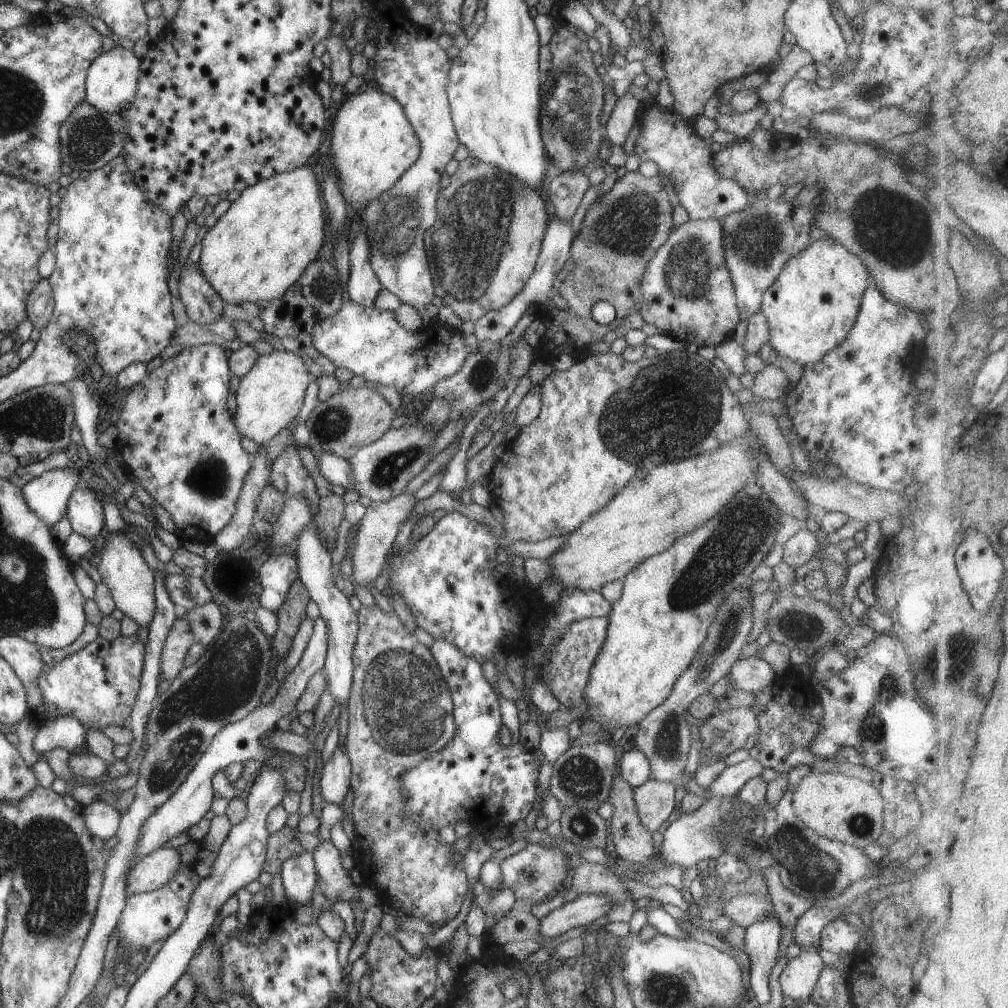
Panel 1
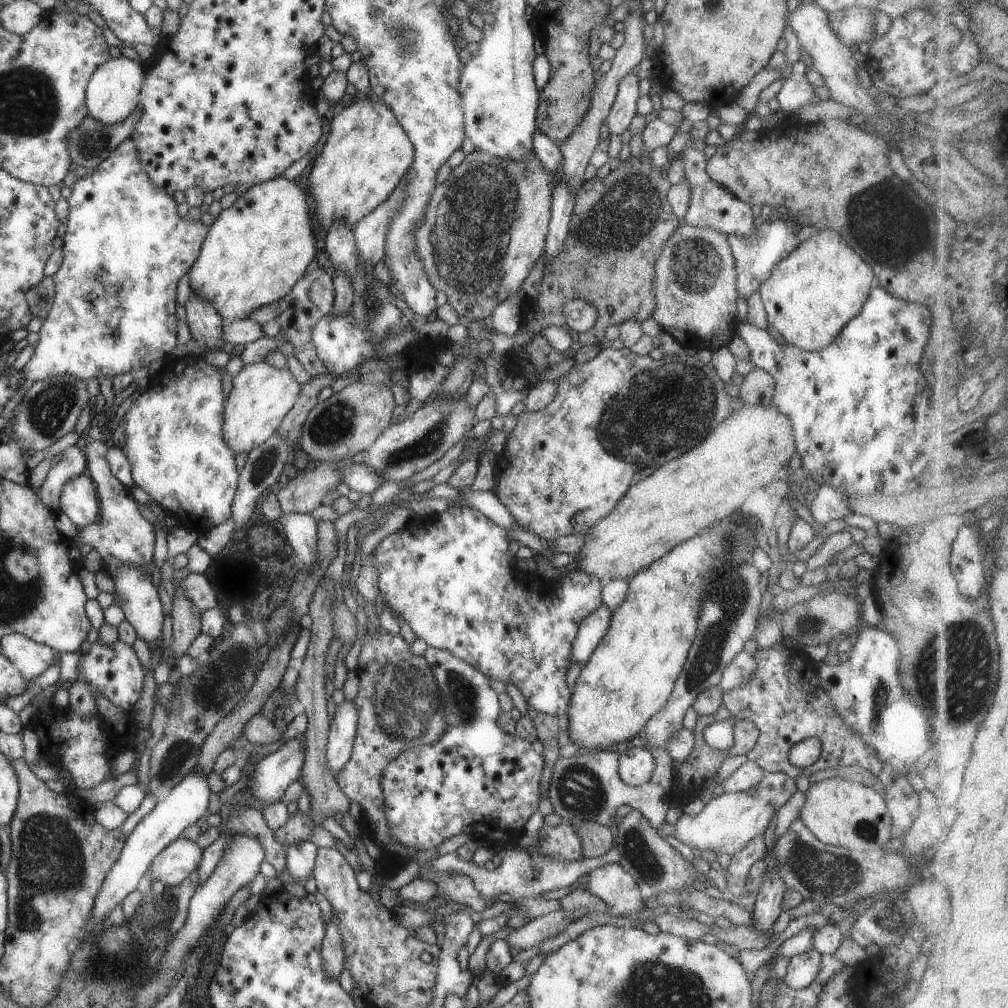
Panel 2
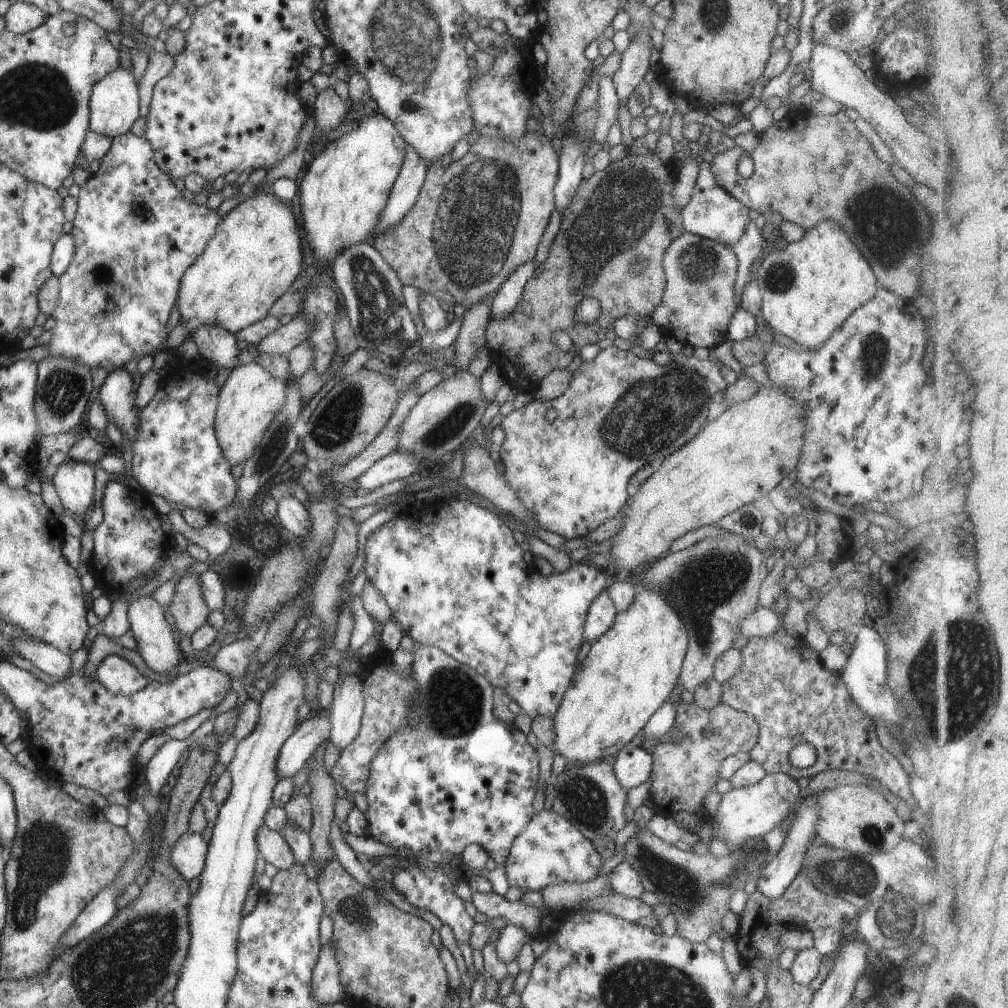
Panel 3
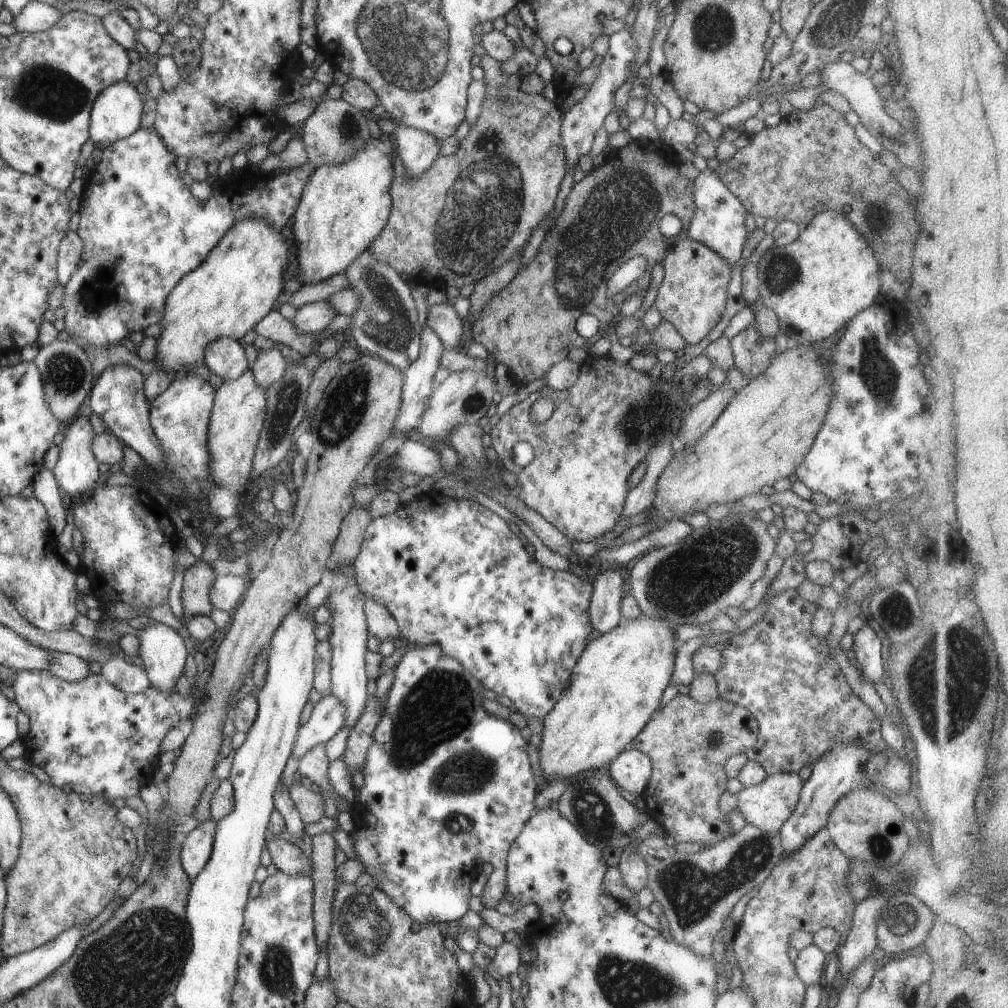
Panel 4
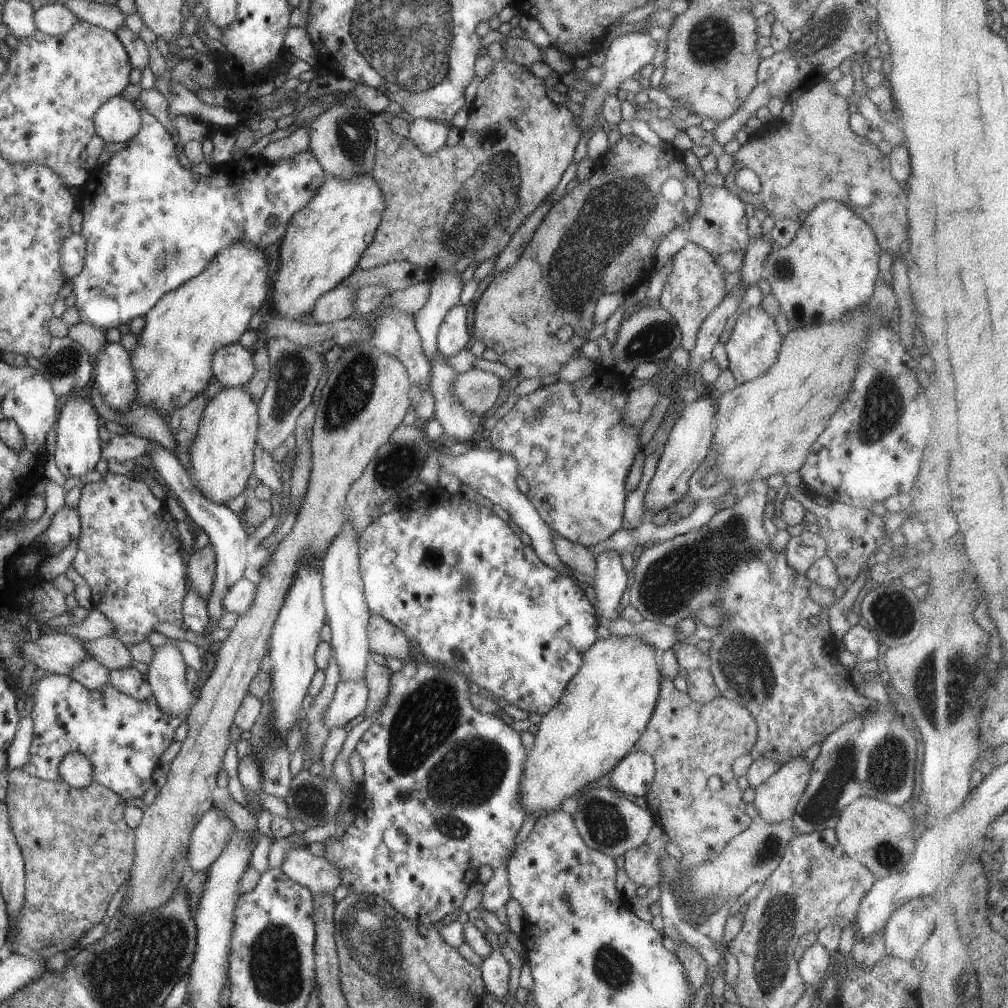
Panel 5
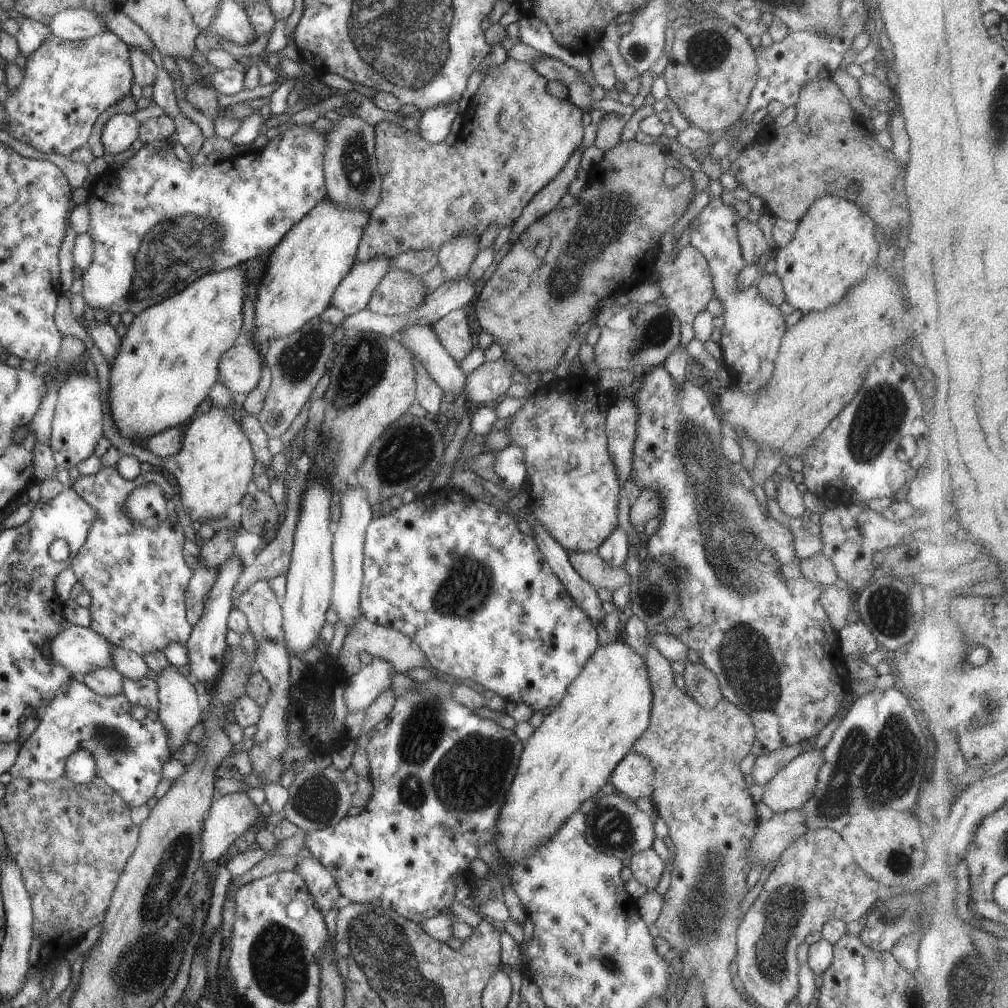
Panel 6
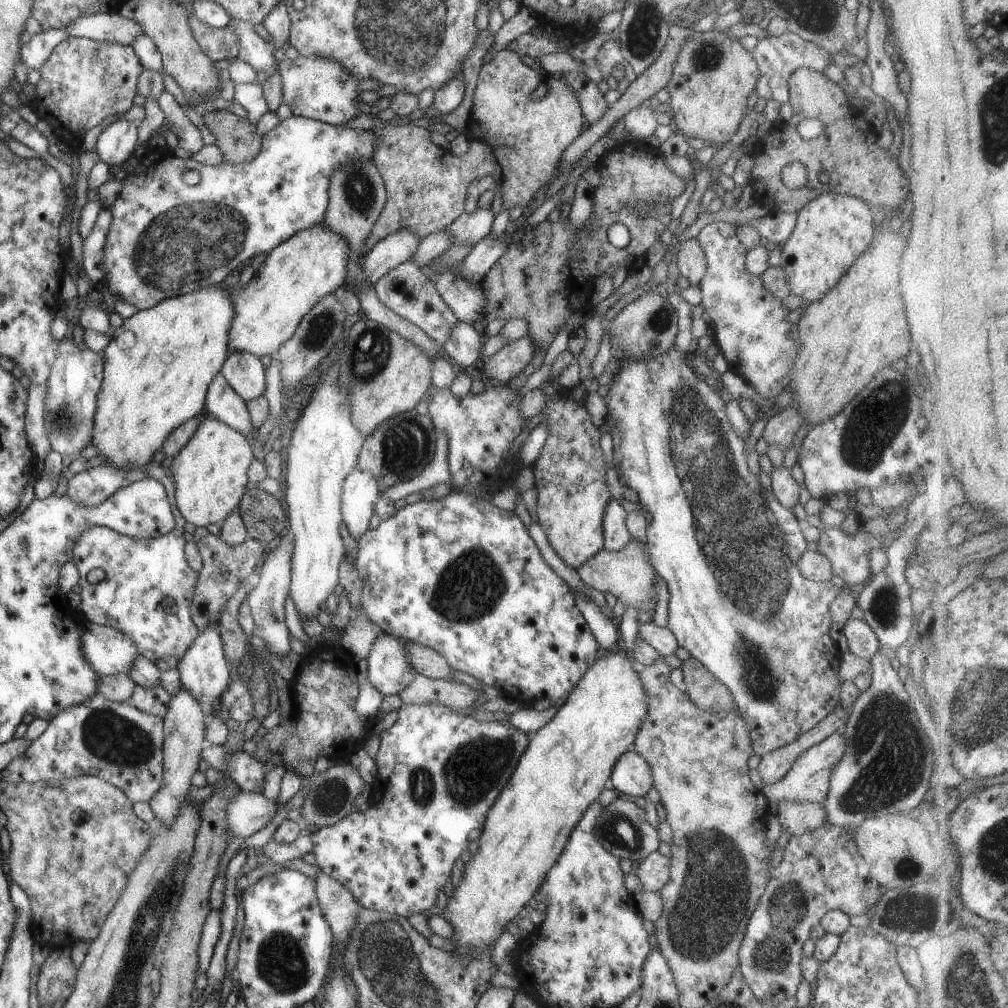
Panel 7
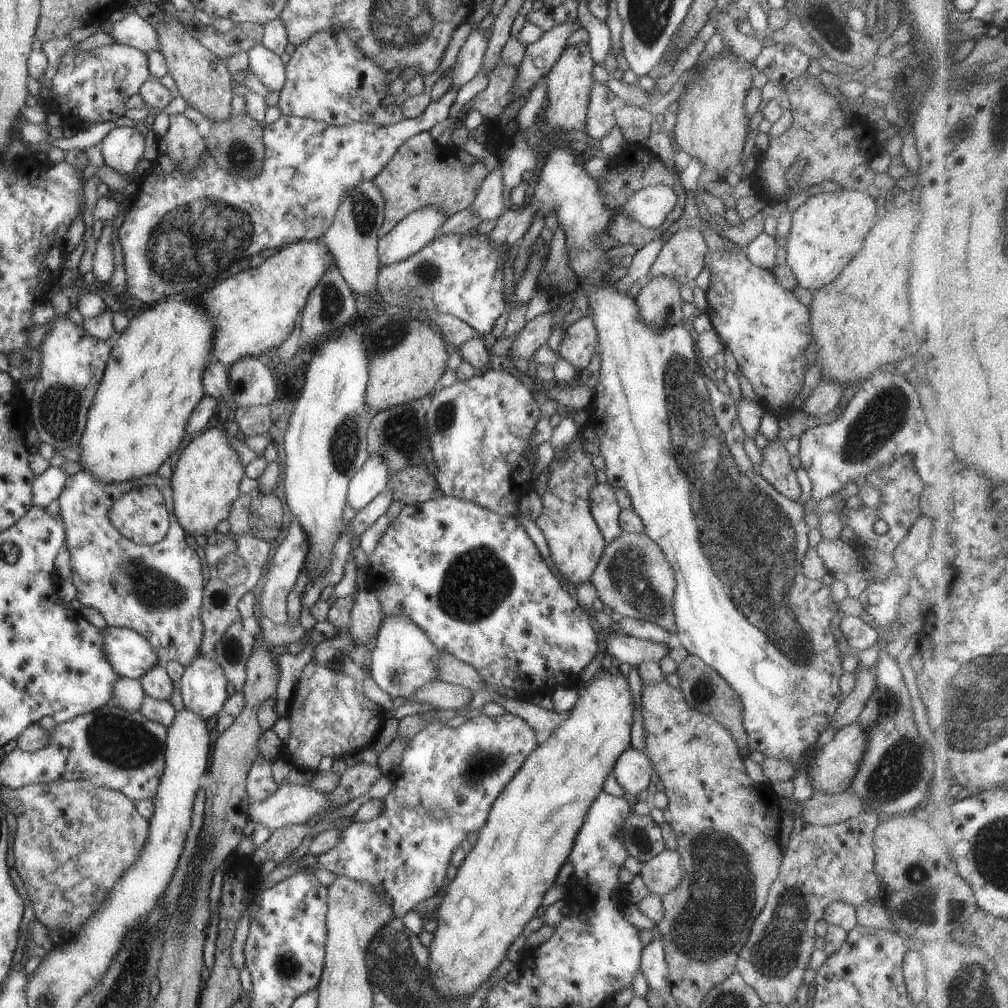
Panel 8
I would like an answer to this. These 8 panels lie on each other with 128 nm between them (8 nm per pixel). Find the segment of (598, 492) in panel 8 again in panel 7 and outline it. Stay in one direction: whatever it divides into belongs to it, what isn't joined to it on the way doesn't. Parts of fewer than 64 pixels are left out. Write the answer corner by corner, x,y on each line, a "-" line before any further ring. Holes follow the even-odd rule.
611,498
605,506
602,524
603,549
607,551
623,548
631,539
625,524
626,511
620,502

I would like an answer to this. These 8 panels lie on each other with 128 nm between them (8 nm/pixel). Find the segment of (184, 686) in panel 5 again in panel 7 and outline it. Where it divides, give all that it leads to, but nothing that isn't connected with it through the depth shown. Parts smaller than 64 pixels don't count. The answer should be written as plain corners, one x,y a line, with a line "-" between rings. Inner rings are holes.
182,688
169,697
167,712
162,718
163,730
163,778
159,790
149,798
148,803
153,811
155,822
169,826
179,812
179,804
187,797
191,776
202,765
199,752
203,748
204,726
202,718
205,716
199,708
195,698

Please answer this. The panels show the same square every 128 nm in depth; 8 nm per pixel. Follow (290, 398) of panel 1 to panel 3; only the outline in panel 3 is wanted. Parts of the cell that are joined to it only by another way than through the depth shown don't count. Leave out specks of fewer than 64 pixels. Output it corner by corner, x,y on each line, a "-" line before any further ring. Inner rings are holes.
253,361
231,369
218,392
213,424
217,444
229,466
243,465
253,454
269,422
285,402
285,384
286,382
269,376
262,366

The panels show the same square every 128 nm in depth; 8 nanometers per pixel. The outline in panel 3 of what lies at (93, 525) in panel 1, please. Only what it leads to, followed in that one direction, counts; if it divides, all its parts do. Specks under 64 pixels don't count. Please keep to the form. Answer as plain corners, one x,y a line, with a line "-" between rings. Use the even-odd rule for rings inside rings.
68,457
56,466
51,483
61,506
75,516
81,516
93,500
93,472
96,468
94,462

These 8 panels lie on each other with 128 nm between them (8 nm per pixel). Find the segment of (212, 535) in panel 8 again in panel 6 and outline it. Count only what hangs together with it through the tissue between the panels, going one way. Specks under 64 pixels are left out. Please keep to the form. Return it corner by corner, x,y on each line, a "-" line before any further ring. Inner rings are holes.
200,560
194,565
192,570
192,576
187,584
184,593
184,606
187,623
193,627
201,617
204,601
206,595
211,589
213,582
215,581
218,570
222,567
216,567
212,570
206,570
201,564

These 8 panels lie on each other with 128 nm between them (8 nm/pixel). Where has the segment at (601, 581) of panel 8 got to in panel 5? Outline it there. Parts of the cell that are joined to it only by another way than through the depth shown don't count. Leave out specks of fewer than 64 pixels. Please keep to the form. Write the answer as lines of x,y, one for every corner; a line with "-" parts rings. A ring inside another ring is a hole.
551,531
551,542
553,542
553,548
555,548
555,554
565,566
579,572
579,574
595,576
595,570
597,570
596,558
588,548
569,542
569,540
565,540
563,536
559,536
557,532
553,531

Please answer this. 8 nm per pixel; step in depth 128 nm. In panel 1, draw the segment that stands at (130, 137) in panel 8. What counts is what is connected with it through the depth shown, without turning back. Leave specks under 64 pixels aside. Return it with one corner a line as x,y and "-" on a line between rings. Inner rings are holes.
118,44
109,52
101,52
87,68
84,100
99,111
119,114
134,100
139,62
140,59
133,54
132,50
123,49

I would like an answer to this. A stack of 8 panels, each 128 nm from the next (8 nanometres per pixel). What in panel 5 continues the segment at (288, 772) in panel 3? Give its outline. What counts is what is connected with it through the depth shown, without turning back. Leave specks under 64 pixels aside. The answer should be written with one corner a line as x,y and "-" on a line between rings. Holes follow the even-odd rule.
364,678
355,682
339,681
333,691
331,702
327,704
327,710
321,716
323,724
329,730
347,724
351,718
363,712
367,697
367,684

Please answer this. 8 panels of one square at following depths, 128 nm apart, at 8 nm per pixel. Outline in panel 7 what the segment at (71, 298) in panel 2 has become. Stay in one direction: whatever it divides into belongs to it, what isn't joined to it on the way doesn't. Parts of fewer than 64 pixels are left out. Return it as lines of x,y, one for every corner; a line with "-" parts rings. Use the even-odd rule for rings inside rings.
293,115
280,120
274,128
263,134
259,152
253,160
243,162
243,164
231,164
223,160
217,165
206,165
205,163
196,162
193,159
182,159
173,155
167,145
147,147
143,156
137,160
137,164
132,172
120,180
121,190
117,192
115,200
108,206
109,212
111,212
111,226
109,226
105,244
103,244
103,280
101,280
100,284
105,287
105,290
109,294
120,295
127,302
137,307
138,310
141,310
155,306
155,304
164,298
193,292
194,290
199,290
201,286
213,286
220,283
229,274
229,270
233,270
243,260
261,254
261,252
268,253
280,242
291,238
296,232
305,230
305,228
309,228
313,224
321,224
325,218
325,210
327,210
329,176
333,174
334,170
341,168
349,158
371,160
373,150
375,150
375,138
373,138
371,130
352,129
341,125
333,126
-
187,170
197,170
199,172
199,181
196,184
189,185
183,182
181,176

